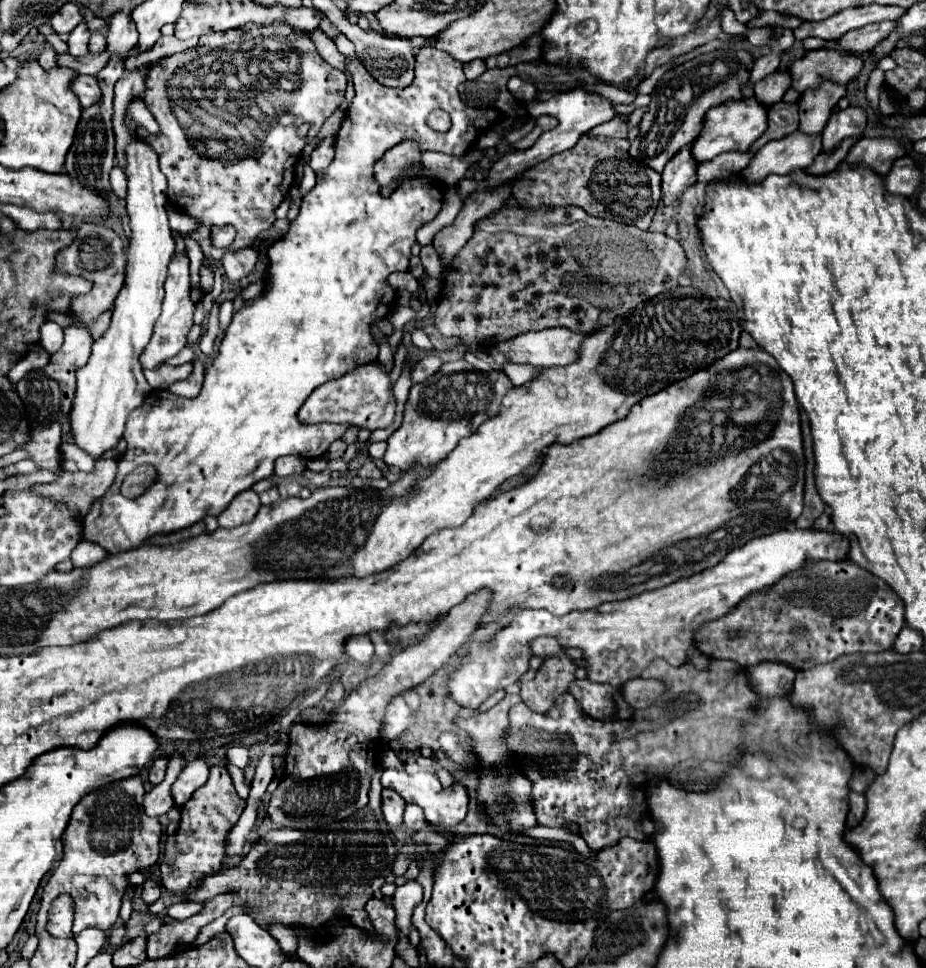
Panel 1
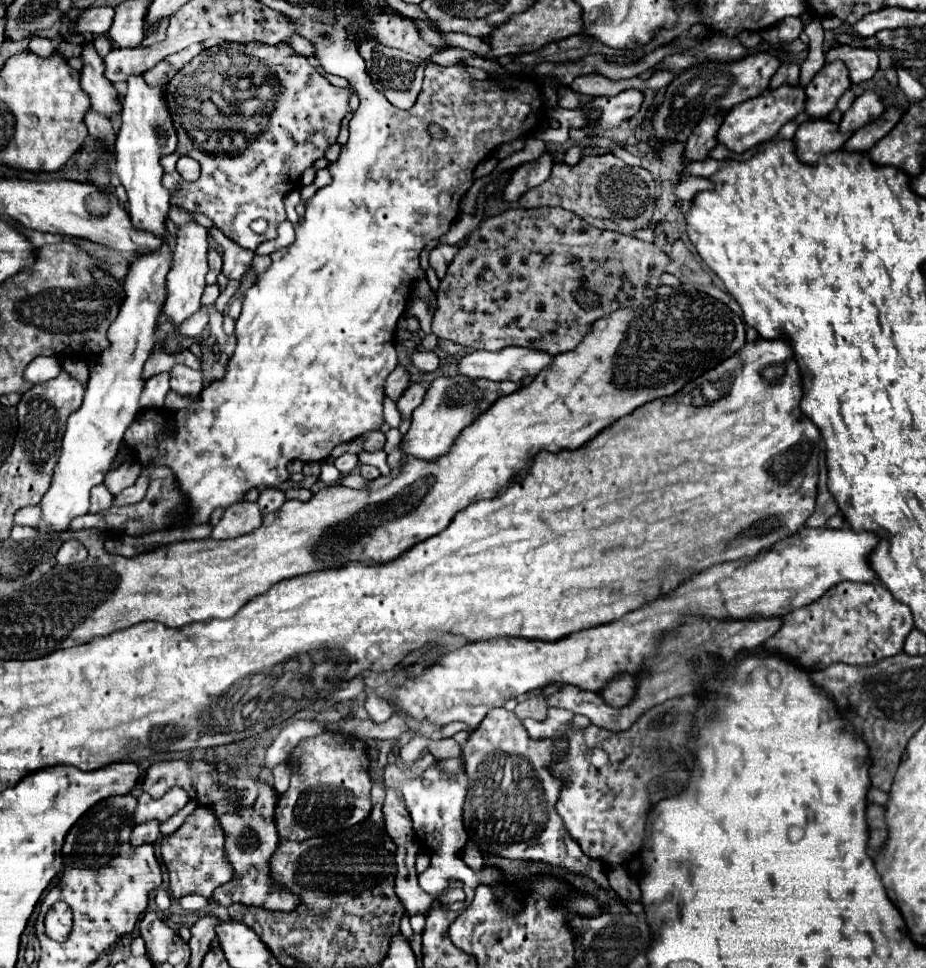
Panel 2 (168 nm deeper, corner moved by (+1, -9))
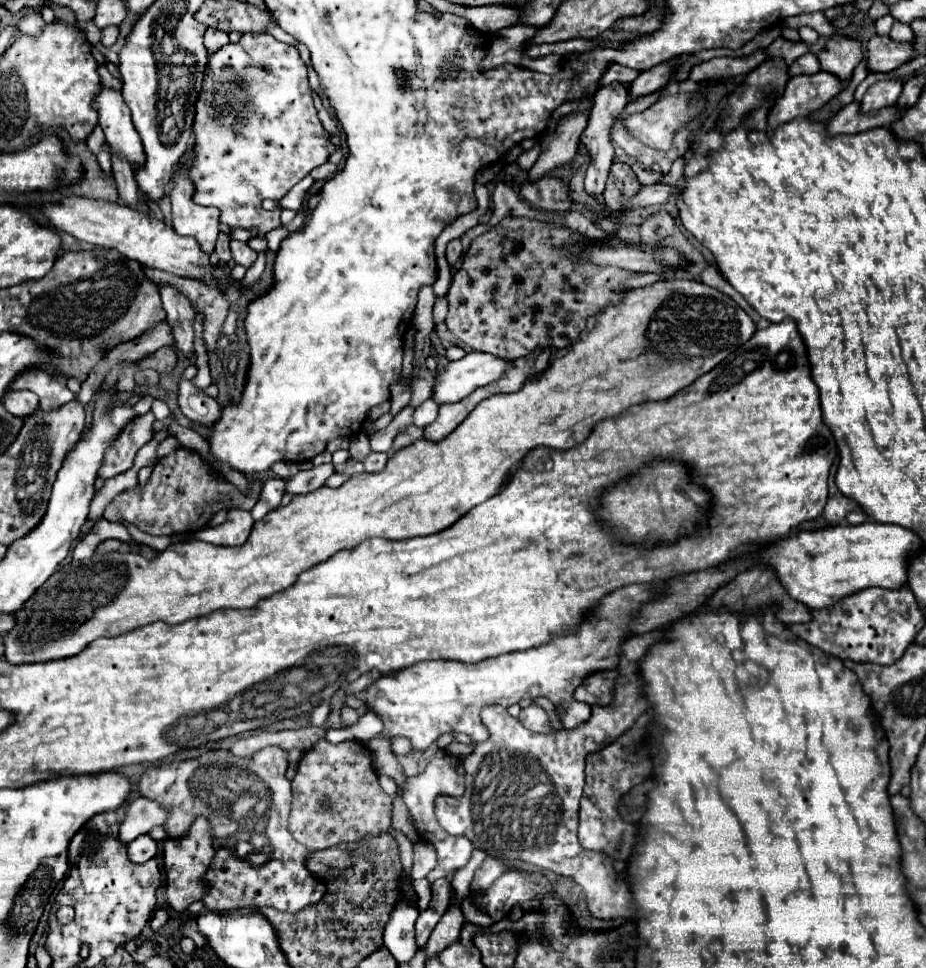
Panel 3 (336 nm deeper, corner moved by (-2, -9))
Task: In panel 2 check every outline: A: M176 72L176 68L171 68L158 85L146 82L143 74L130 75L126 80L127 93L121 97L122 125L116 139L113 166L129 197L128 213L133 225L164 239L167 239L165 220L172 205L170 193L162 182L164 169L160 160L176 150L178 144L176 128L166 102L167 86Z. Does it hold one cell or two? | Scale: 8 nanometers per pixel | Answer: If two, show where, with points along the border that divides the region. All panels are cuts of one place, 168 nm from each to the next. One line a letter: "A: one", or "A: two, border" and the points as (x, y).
A: one

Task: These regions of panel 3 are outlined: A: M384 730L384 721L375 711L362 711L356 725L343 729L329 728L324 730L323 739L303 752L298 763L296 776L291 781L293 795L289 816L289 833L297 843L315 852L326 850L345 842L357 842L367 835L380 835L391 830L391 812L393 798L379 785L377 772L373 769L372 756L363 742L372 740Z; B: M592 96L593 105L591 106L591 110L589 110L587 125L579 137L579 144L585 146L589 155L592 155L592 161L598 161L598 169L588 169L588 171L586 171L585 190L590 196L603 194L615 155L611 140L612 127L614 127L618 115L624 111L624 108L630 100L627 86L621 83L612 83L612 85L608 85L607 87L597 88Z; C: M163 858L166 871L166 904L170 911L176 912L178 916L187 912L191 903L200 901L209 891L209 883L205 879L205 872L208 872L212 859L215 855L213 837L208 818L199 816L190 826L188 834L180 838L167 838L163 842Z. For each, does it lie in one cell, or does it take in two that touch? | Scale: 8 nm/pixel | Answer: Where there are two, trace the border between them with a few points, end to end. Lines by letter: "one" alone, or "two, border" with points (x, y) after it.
A: two, border (323, 739), (333, 743), (344, 739), (362, 742)
B: one
C: one

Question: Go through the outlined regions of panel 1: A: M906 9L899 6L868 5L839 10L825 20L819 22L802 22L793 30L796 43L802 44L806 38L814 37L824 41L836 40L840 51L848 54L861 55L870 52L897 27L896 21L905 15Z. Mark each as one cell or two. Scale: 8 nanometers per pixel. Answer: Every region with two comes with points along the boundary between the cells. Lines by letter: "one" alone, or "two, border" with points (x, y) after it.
A: two, border (895, 21), (885, 19), (867, 23), (850, 29), (836, 40)

